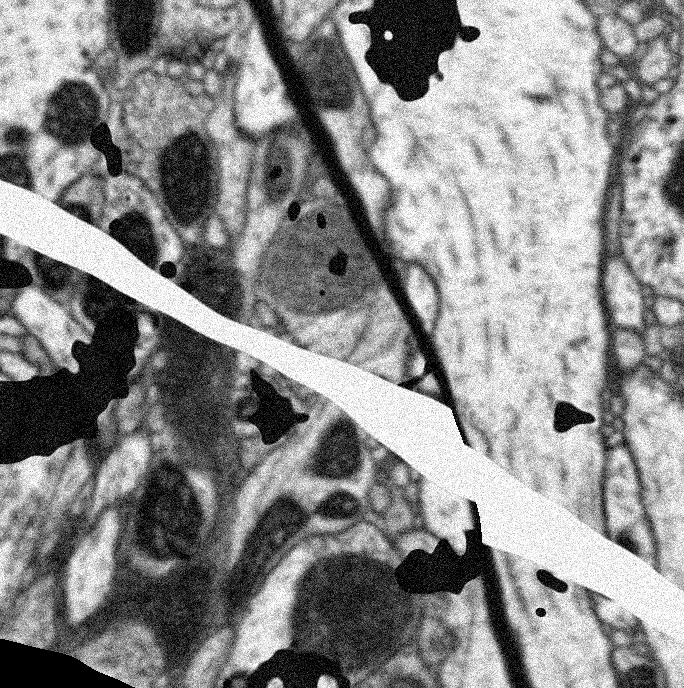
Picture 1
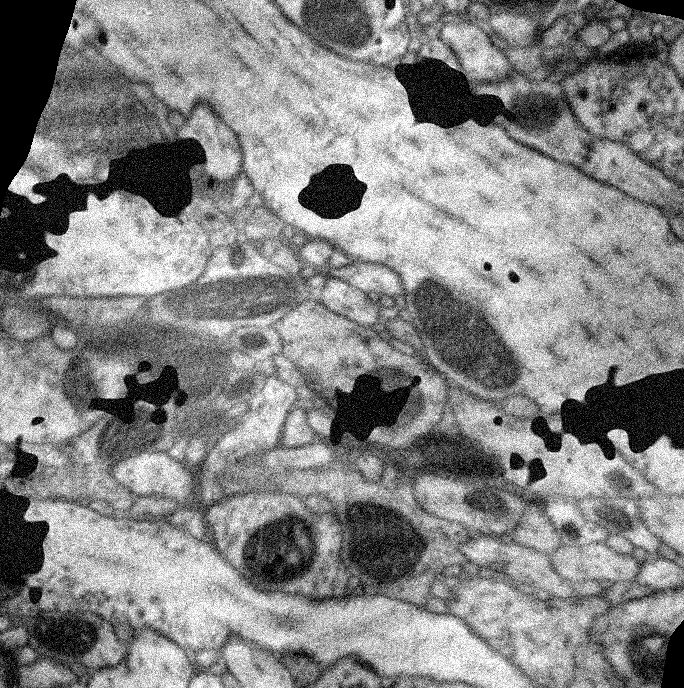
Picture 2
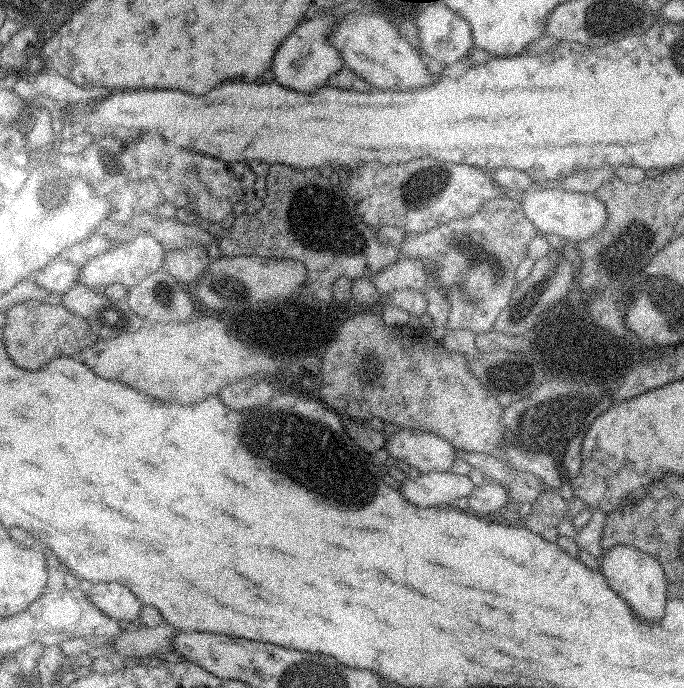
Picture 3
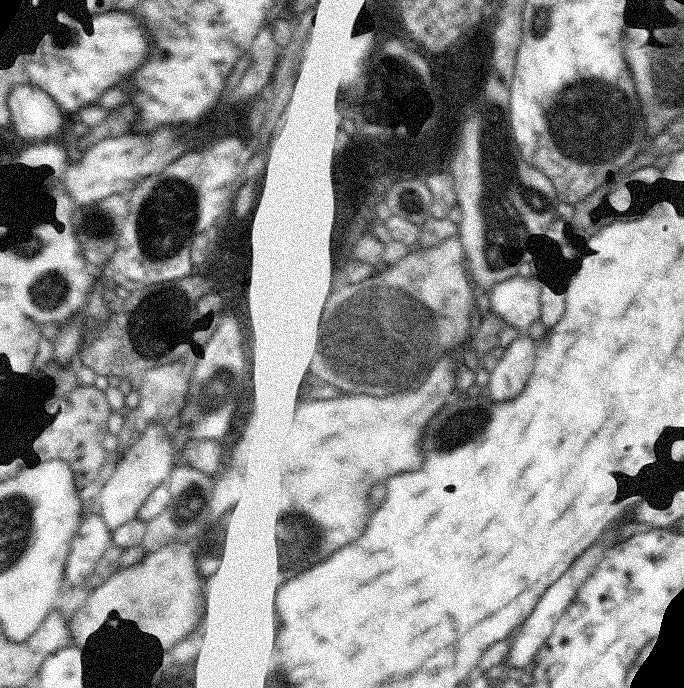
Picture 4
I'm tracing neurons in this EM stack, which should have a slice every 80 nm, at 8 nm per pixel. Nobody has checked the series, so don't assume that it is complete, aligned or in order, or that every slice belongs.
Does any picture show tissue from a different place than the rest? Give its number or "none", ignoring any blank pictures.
none

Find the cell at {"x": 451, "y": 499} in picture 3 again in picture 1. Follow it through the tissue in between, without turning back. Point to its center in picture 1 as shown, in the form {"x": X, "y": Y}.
{"x": 421, "y": 299}

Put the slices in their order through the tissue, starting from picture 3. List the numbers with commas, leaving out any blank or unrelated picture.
3, 2, 4, 1

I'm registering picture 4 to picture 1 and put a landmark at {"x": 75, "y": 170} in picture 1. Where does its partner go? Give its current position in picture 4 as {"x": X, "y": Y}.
{"x": 84, "y": 251}

